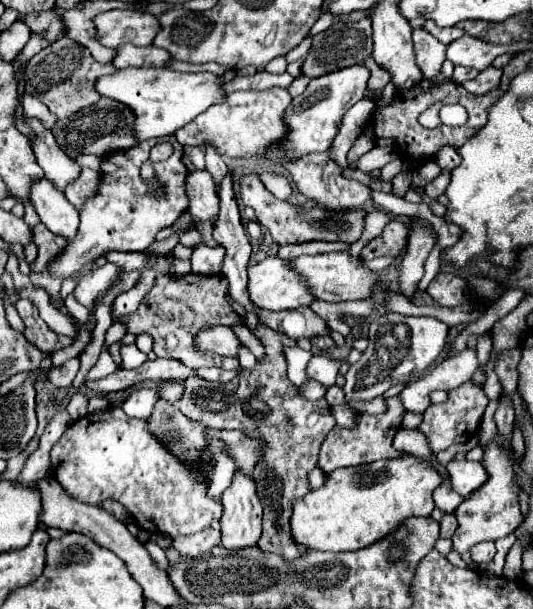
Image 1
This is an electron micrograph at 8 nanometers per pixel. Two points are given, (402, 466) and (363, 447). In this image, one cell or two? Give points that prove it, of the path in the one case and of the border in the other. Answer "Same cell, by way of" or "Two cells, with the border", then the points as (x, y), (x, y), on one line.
Two cells, with the border (327, 475), (338, 468), (371, 464), (381, 459), (394, 459), (401, 456), (401, 453)

